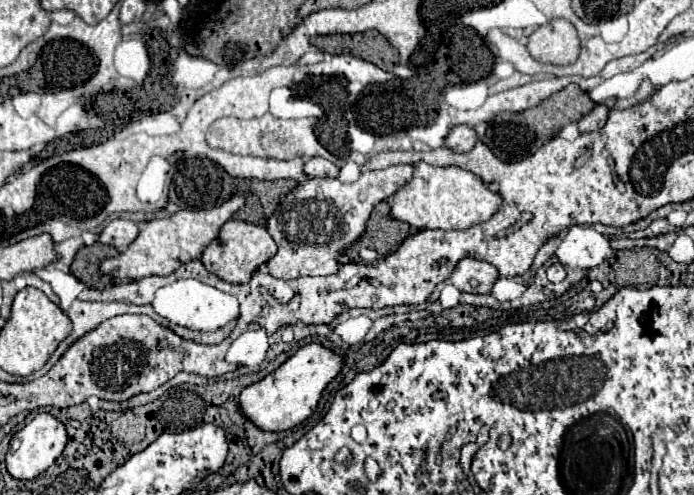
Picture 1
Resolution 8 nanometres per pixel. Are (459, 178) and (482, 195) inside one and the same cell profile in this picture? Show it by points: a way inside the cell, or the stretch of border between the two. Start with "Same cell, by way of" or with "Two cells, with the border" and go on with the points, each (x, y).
Same cell, by way of (469, 191)

